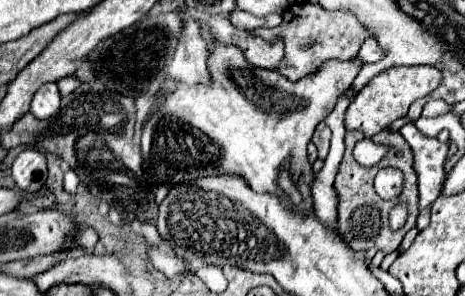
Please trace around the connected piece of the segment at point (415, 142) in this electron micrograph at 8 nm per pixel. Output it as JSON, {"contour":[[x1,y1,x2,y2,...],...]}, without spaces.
{"contour":[[412,123,400,129,414,155,414,171,418,175,418,219,416,229,422,231,430,223,430,207,442,191,444,181,444,159,448,155,448,143,433,141,422,134]]}

